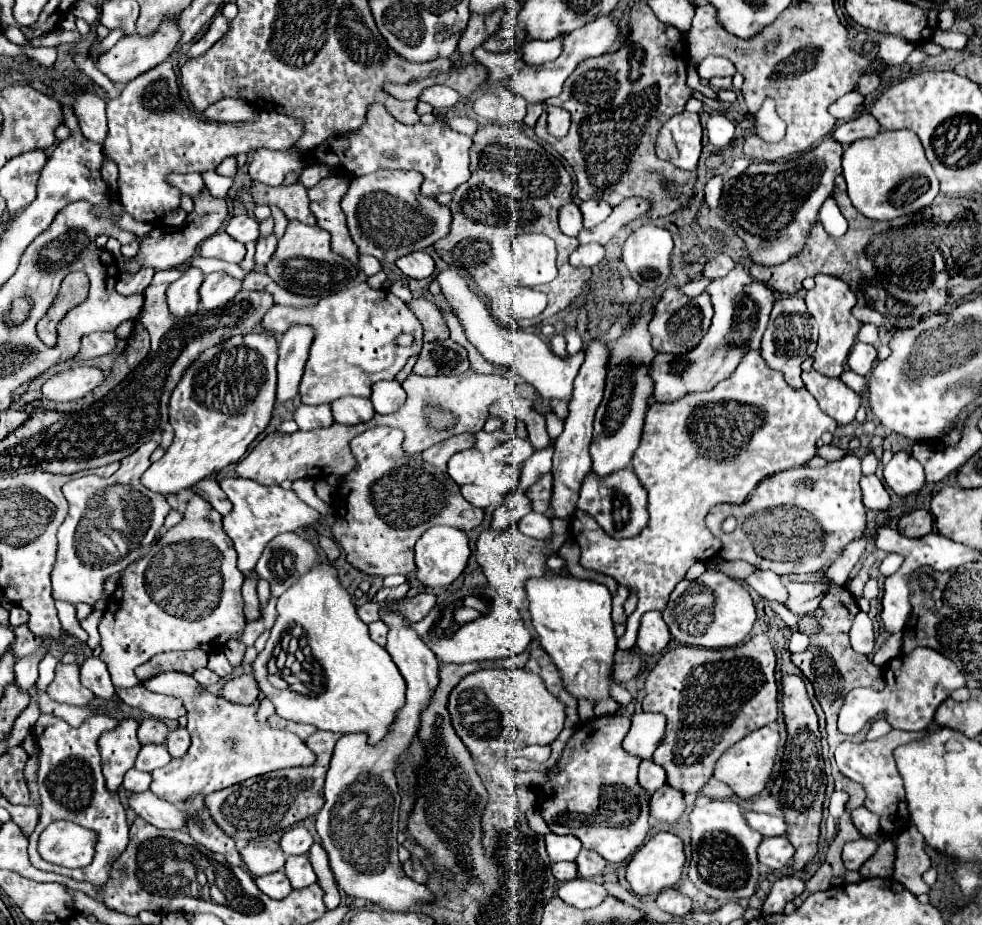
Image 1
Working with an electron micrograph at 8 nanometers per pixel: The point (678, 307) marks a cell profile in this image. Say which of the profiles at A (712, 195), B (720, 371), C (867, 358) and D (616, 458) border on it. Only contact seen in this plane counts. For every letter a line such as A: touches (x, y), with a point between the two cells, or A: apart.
A: apart
B: touches (702, 338)
C: apart
D: touches (650, 334)

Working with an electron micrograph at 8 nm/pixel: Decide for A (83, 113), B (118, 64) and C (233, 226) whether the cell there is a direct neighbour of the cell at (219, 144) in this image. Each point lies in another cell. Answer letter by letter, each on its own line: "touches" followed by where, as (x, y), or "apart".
A: touches (107, 122)
B: touches (144, 72)
C: apart

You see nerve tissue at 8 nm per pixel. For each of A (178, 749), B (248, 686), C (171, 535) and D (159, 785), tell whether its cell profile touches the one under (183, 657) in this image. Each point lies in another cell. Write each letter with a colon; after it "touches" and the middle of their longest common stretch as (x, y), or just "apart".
A: apart
B: apart
C: touches (161, 653)
D: touches (166, 671)

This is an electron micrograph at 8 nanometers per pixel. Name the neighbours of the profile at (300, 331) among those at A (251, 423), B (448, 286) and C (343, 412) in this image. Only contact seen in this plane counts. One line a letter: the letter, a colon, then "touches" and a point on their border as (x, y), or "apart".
A: touches (276, 370)
B: apart
C: apart

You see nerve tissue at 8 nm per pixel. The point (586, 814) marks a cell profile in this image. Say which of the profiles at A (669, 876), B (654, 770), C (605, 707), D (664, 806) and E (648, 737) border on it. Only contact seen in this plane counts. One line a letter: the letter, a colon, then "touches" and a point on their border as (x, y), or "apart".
A: touches (634, 853)
B: touches (638, 782)
C: touches (607, 716)
D: touches (648, 806)
E: touches (624, 748)

